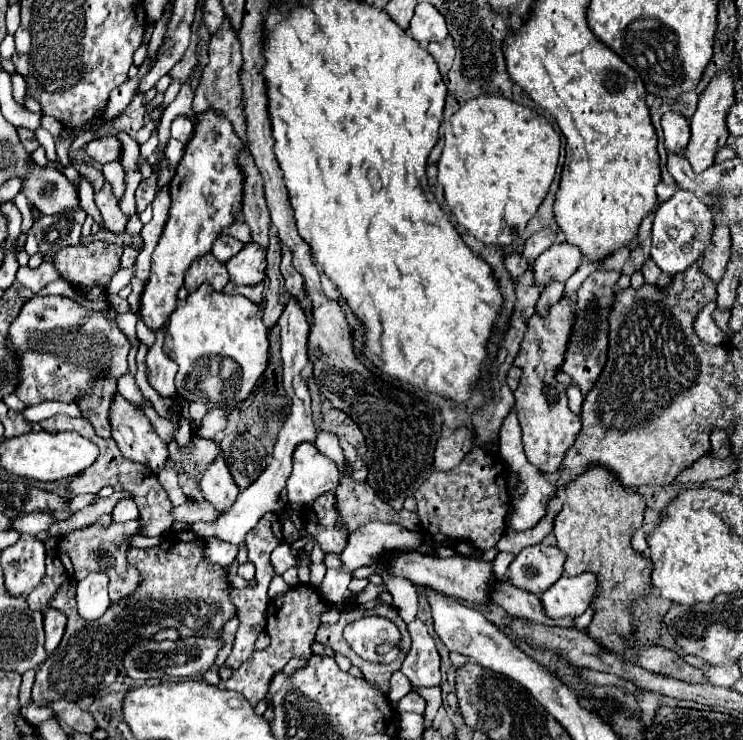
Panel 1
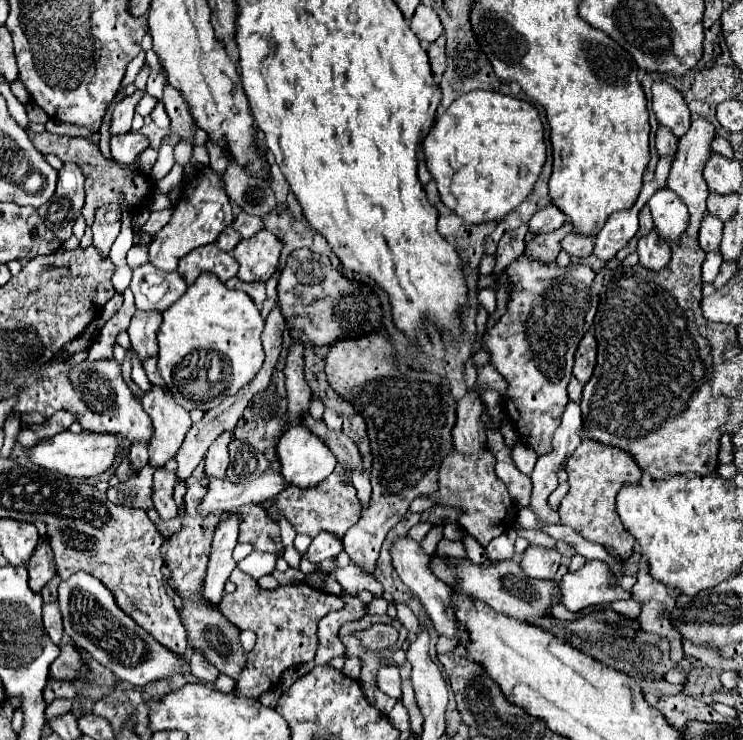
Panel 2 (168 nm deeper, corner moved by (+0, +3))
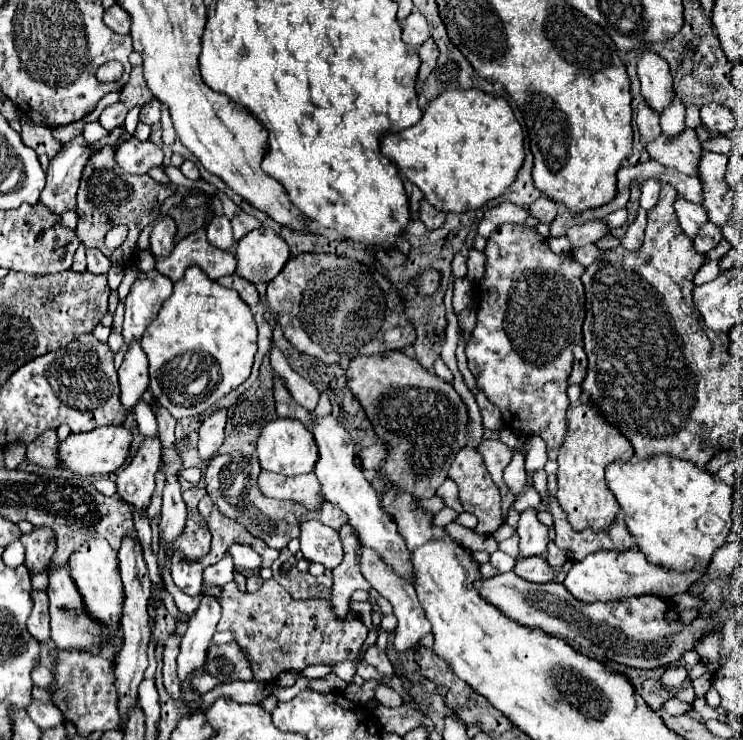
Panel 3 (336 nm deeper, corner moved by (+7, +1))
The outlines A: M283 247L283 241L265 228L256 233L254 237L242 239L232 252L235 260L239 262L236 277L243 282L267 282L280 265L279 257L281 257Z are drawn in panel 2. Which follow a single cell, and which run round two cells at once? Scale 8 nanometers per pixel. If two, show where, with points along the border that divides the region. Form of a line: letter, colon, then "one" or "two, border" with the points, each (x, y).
A: one

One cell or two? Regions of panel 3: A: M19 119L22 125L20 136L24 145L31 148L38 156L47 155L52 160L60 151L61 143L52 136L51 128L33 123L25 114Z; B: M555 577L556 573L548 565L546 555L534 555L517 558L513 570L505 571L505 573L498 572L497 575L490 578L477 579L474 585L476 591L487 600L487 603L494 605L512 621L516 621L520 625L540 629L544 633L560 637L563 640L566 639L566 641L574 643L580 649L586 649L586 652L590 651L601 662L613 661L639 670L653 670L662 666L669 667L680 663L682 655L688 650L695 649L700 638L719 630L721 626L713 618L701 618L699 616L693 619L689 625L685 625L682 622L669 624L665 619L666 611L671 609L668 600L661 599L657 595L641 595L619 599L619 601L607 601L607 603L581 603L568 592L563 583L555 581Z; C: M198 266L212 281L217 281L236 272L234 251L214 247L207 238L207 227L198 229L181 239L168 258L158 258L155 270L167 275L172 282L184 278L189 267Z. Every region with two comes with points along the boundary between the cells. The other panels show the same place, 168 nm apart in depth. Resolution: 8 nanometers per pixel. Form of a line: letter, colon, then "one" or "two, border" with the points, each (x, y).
A: one
B: two, border (512, 570), (522, 578), (533, 582), (554, 580)
C: one

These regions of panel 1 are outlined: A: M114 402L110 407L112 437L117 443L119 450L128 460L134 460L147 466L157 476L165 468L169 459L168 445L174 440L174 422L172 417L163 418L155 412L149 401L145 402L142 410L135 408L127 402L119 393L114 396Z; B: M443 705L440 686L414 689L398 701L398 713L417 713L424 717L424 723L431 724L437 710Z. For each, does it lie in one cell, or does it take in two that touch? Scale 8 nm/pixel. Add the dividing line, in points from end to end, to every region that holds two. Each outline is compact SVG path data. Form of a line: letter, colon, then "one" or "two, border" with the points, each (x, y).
A: two, border (143, 411), (142, 413), (152, 429), (167, 445)
B: two, border (416, 689), (425, 702), (422, 711), (423, 715)

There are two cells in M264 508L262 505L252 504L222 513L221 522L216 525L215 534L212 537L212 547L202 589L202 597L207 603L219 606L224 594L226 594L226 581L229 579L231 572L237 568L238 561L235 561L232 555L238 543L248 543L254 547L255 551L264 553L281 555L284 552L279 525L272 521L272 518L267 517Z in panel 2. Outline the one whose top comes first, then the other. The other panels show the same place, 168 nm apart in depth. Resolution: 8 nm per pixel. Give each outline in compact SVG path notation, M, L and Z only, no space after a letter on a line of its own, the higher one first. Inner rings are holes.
M262 505L241 506L222 513L222 518L236 514L240 518L238 543L248 543L255 551L264 553L284 552L281 532L277 522L267 517Z
M232 514L222 518L216 525L212 547L202 589L202 597L207 603L219 606L225 593L225 584L231 572L237 568L232 555L238 544L240 518Z

